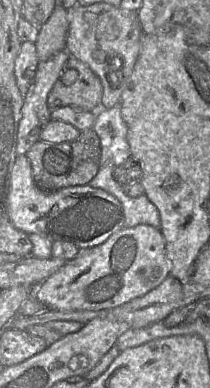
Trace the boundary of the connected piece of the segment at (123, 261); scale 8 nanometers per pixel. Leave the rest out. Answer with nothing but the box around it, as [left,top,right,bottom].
[33,225,170,310]

